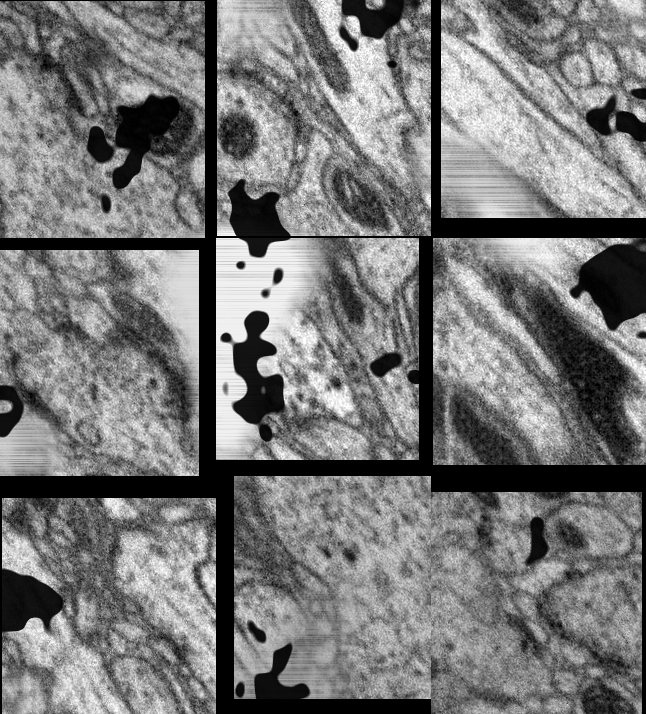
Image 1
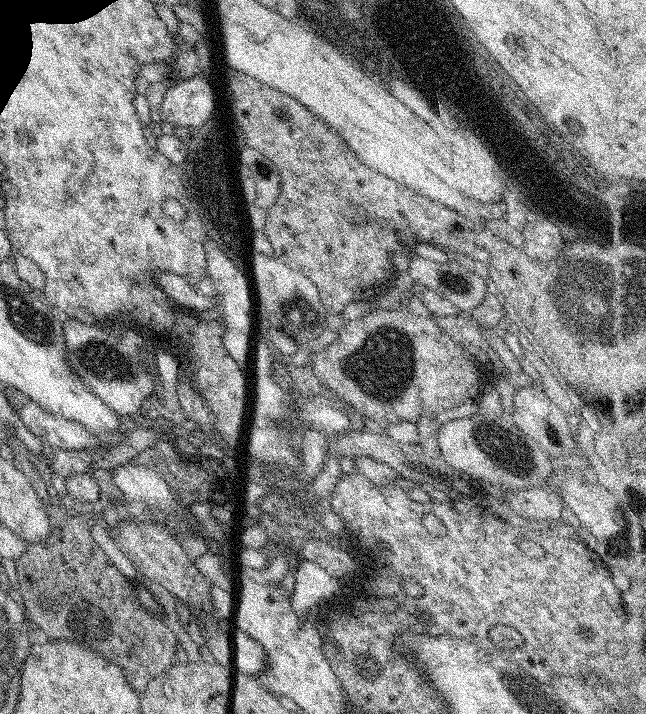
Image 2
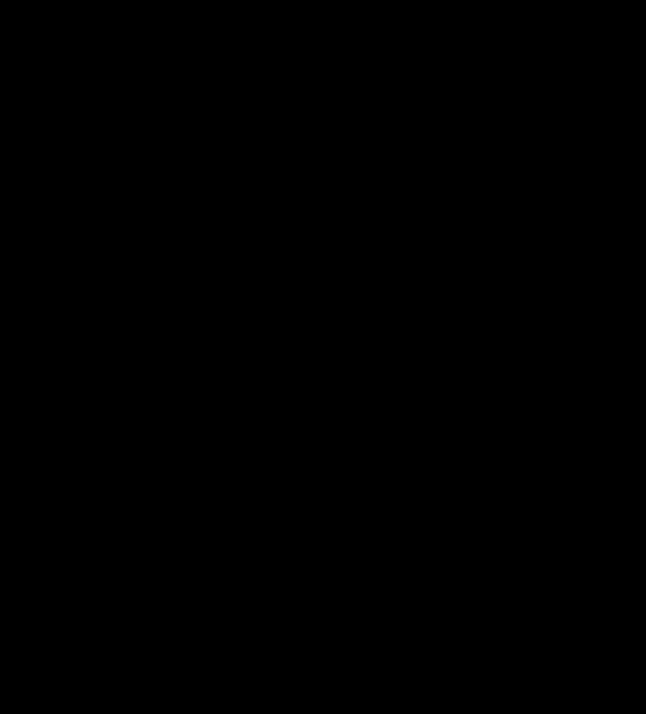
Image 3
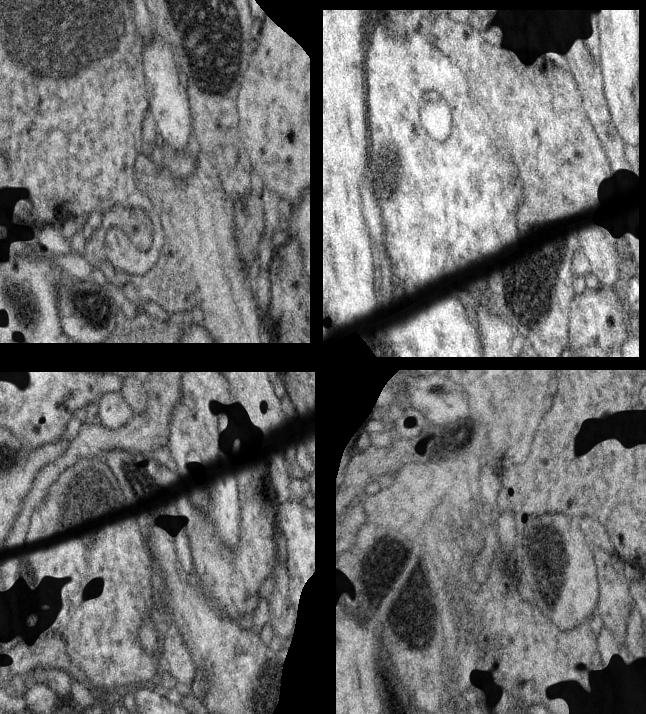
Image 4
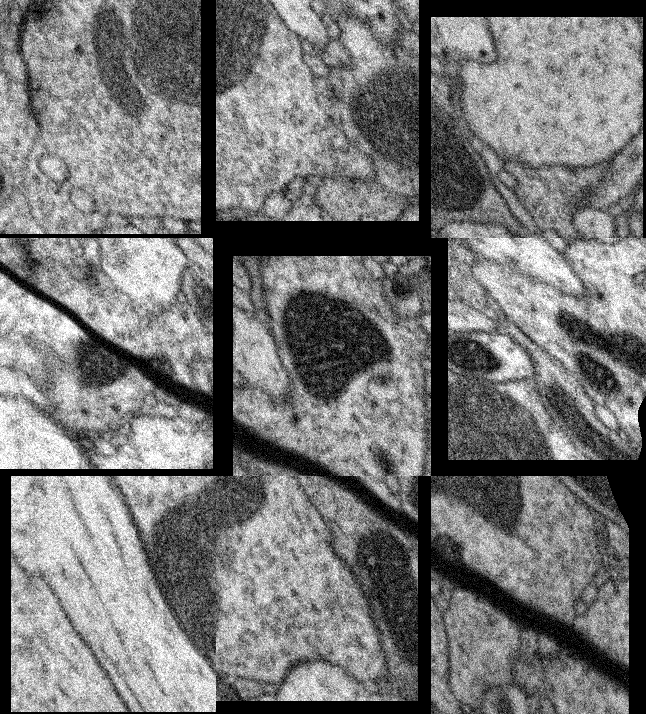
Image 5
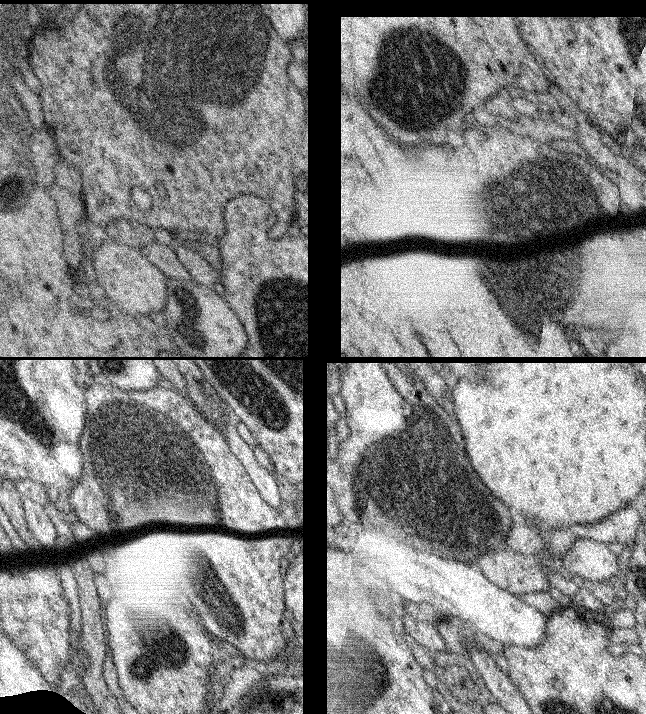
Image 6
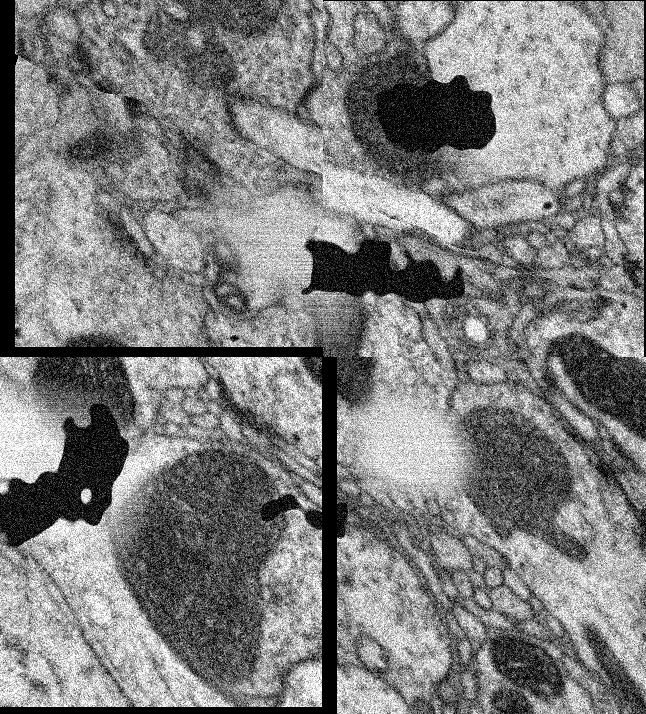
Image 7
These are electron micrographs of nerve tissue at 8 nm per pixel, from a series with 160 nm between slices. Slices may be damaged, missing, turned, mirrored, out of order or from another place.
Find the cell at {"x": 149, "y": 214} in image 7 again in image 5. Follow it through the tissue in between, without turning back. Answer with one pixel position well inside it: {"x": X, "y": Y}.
{"x": 152, "y": 269}

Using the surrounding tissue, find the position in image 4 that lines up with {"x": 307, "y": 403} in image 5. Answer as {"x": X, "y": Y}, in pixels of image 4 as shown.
{"x": 629, "y": 28}

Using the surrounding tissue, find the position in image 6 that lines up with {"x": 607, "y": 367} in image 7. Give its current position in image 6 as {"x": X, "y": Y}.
{"x": 243, "y": 368}

